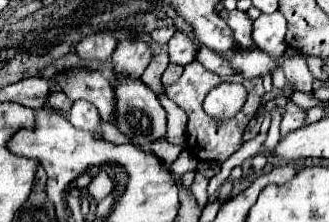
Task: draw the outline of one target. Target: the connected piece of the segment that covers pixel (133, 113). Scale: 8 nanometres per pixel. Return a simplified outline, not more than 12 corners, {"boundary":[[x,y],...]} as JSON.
{"boundary":[[139,79],[113,83],[117,127],[137,145],[167,135],[167,113]]}

